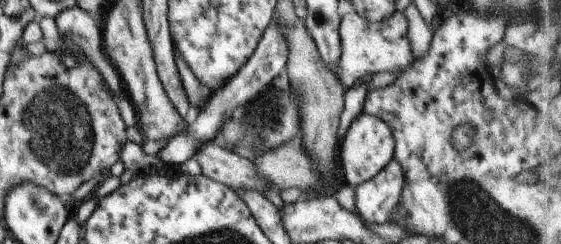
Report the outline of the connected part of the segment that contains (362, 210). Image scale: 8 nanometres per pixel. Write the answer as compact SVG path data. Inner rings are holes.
M393 158L387 164L387 167L382 172L379 172L377 176L354 186L355 210L357 210L357 214L365 222L369 222L369 224L383 224L389 221L389 214L391 214L391 210L396 208L404 185L404 173L402 172L401 166Z

